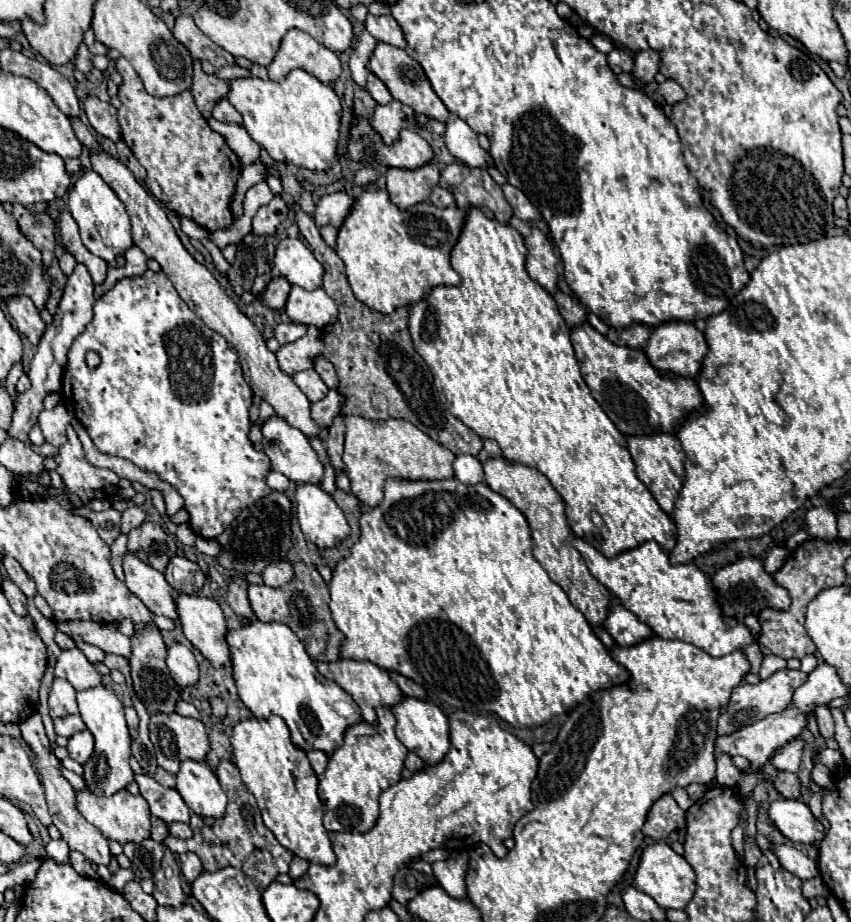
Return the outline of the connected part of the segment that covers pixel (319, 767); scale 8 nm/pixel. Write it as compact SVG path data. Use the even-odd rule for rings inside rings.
M310 750L310 752L306 752L306 754L308 754L308 760L310 760L310 764L312 764L314 772L320 776L320 774L326 770L328 756L326 756L324 752L318 752L318 750Z

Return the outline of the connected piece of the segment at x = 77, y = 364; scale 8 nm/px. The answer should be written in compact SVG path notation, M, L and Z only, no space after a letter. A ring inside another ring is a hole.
M148 270L144 276L140 278L122 278L116 282L116 286L108 292L104 292L96 304L94 304L94 318L92 322L86 326L86 330L74 340L70 352L68 352L68 366L66 366L66 374L70 374L72 378L72 398L74 398L74 416L82 422L82 426L86 428L88 436L92 438L92 442L96 444L96 448L104 454L112 454L112 456L120 456L130 460L132 464L136 464L140 470L146 472L154 472L160 480L168 482L182 498L184 498L184 508L190 514L190 528L194 530L194 534L200 534L202 538L216 538L220 536L220 532L224 532L224 528L238 516L238 512L246 506L250 506L252 502L264 498L270 494L270 488L266 484L266 476L270 472L270 460L264 452L254 450L248 432L250 432L250 404L252 404L252 390L246 384L244 376L242 376L242 366L240 360L236 356L234 350L230 350L230 346L226 344L226 340L216 334L214 330L210 330L188 306L186 302L178 296L176 288L172 286L172 282L168 280L168 276L164 272L152 272ZM86 352L96 352L100 354L100 364L90 368L84 360Z

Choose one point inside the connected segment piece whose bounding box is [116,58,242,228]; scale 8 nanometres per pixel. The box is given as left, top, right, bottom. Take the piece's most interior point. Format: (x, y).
(197, 181)

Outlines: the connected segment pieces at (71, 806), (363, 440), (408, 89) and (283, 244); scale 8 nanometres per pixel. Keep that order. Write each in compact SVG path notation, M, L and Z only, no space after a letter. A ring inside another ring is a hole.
M34 712L32 716L28 716L28 720L24 720L24 724L18 724L18 728L22 732L24 744L32 750L32 758L34 758L36 770L40 774L40 782L44 786L44 792L46 792L46 802L48 802L48 808L50 808L50 814L52 814L52 822L60 830L62 838L68 842L70 850L82 852L94 864L108 866L110 858L112 858L112 852L108 848L108 838L104 838L104 834L96 826L92 826L88 820L84 820L84 816L78 812L78 808L76 808L76 792L74 792L72 784L62 776L62 762L52 752L52 746L50 746L48 738L46 738L46 732L44 732L40 712Z
M344 416L346 424L346 444L344 444L344 464L348 468L348 478L352 494L368 506L380 504L384 482L388 478L400 480L444 480L454 478L452 462L454 454L418 430L406 420L364 420L360 416Z
M378 42L376 48L374 48L374 54L372 54L370 62L368 62L368 70L374 72L386 84L386 88L390 90L390 94L392 94L394 100L400 100L400 102L412 106L418 114L424 114L424 116L434 118L438 122L448 122L450 120L448 108L442 104L442 100L432 90L430 80L426 78L422 66L414 58L410 58L402 48Z
M284 238L276 248L272 270L254 280L252 294L260 294L276 276L286 276L290 284L302 286L304 290L316 290L322 286L322 274L324 268L310 248L306 248L298 238Z

